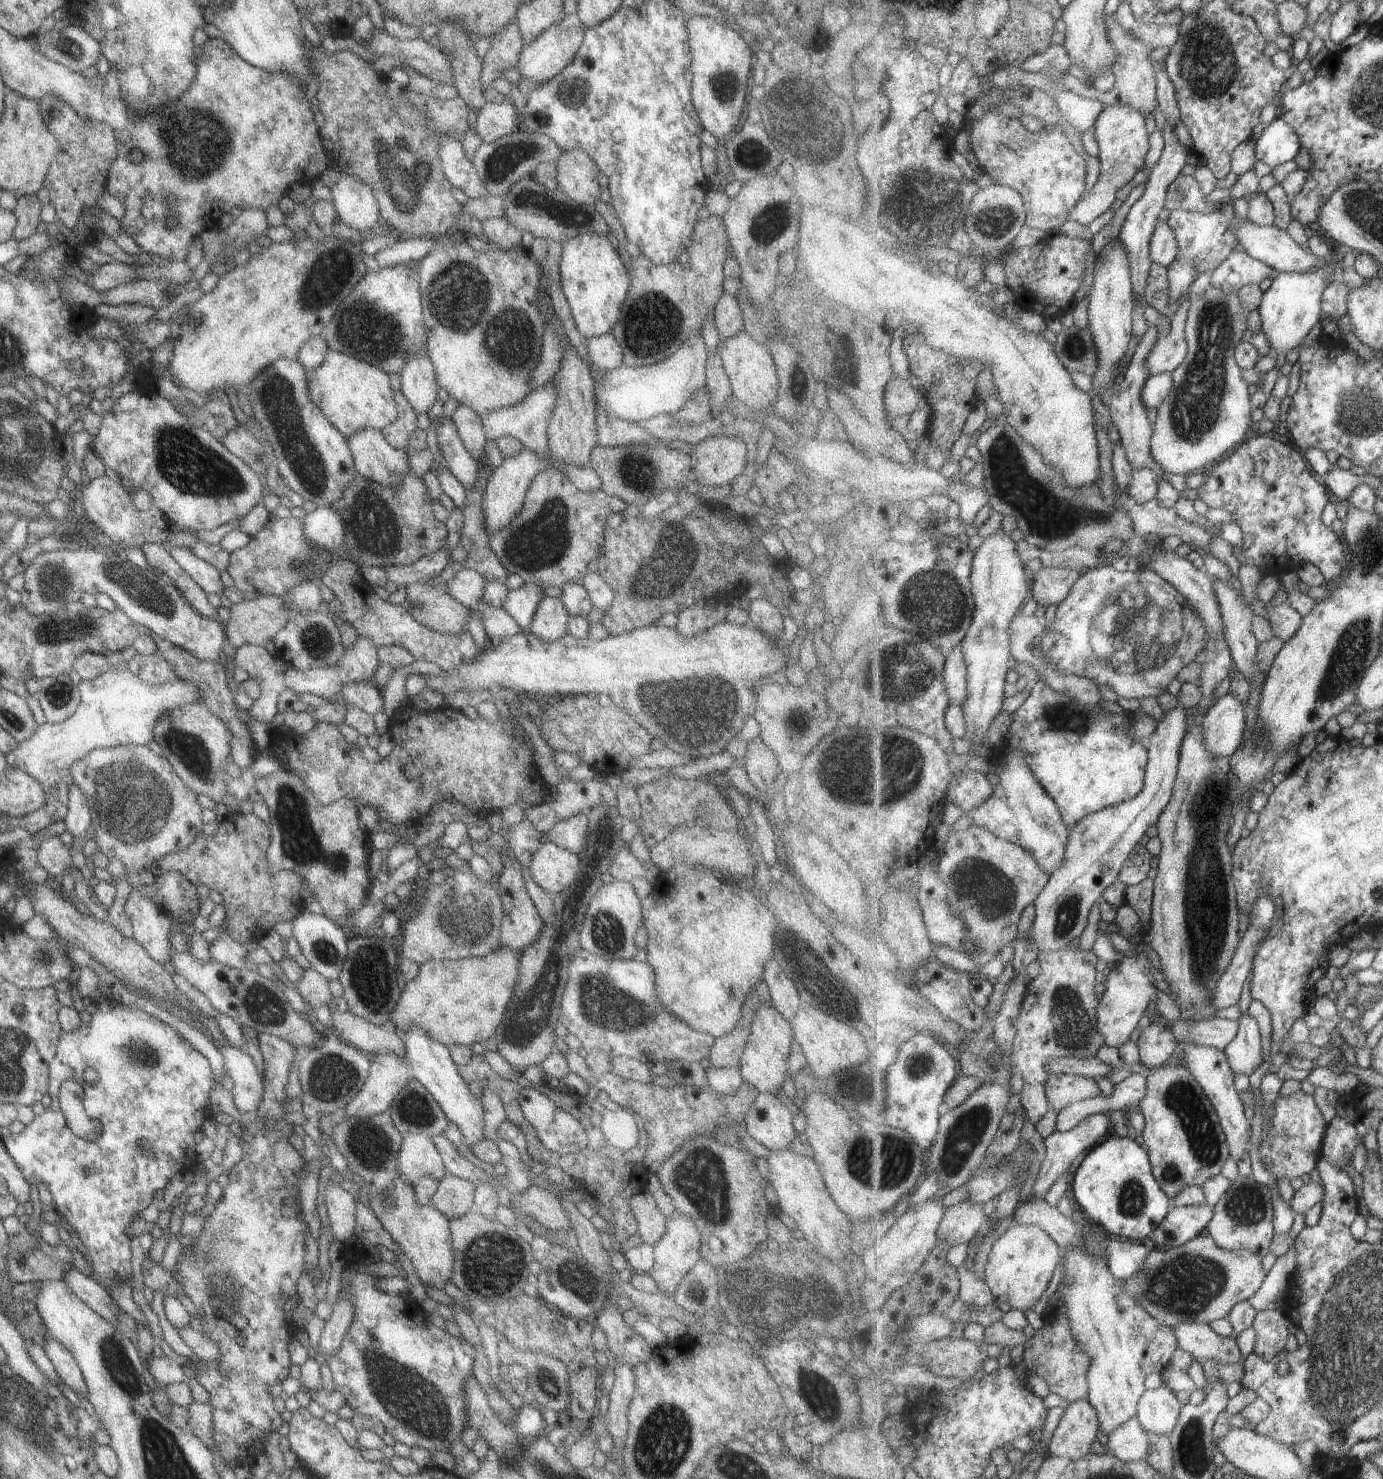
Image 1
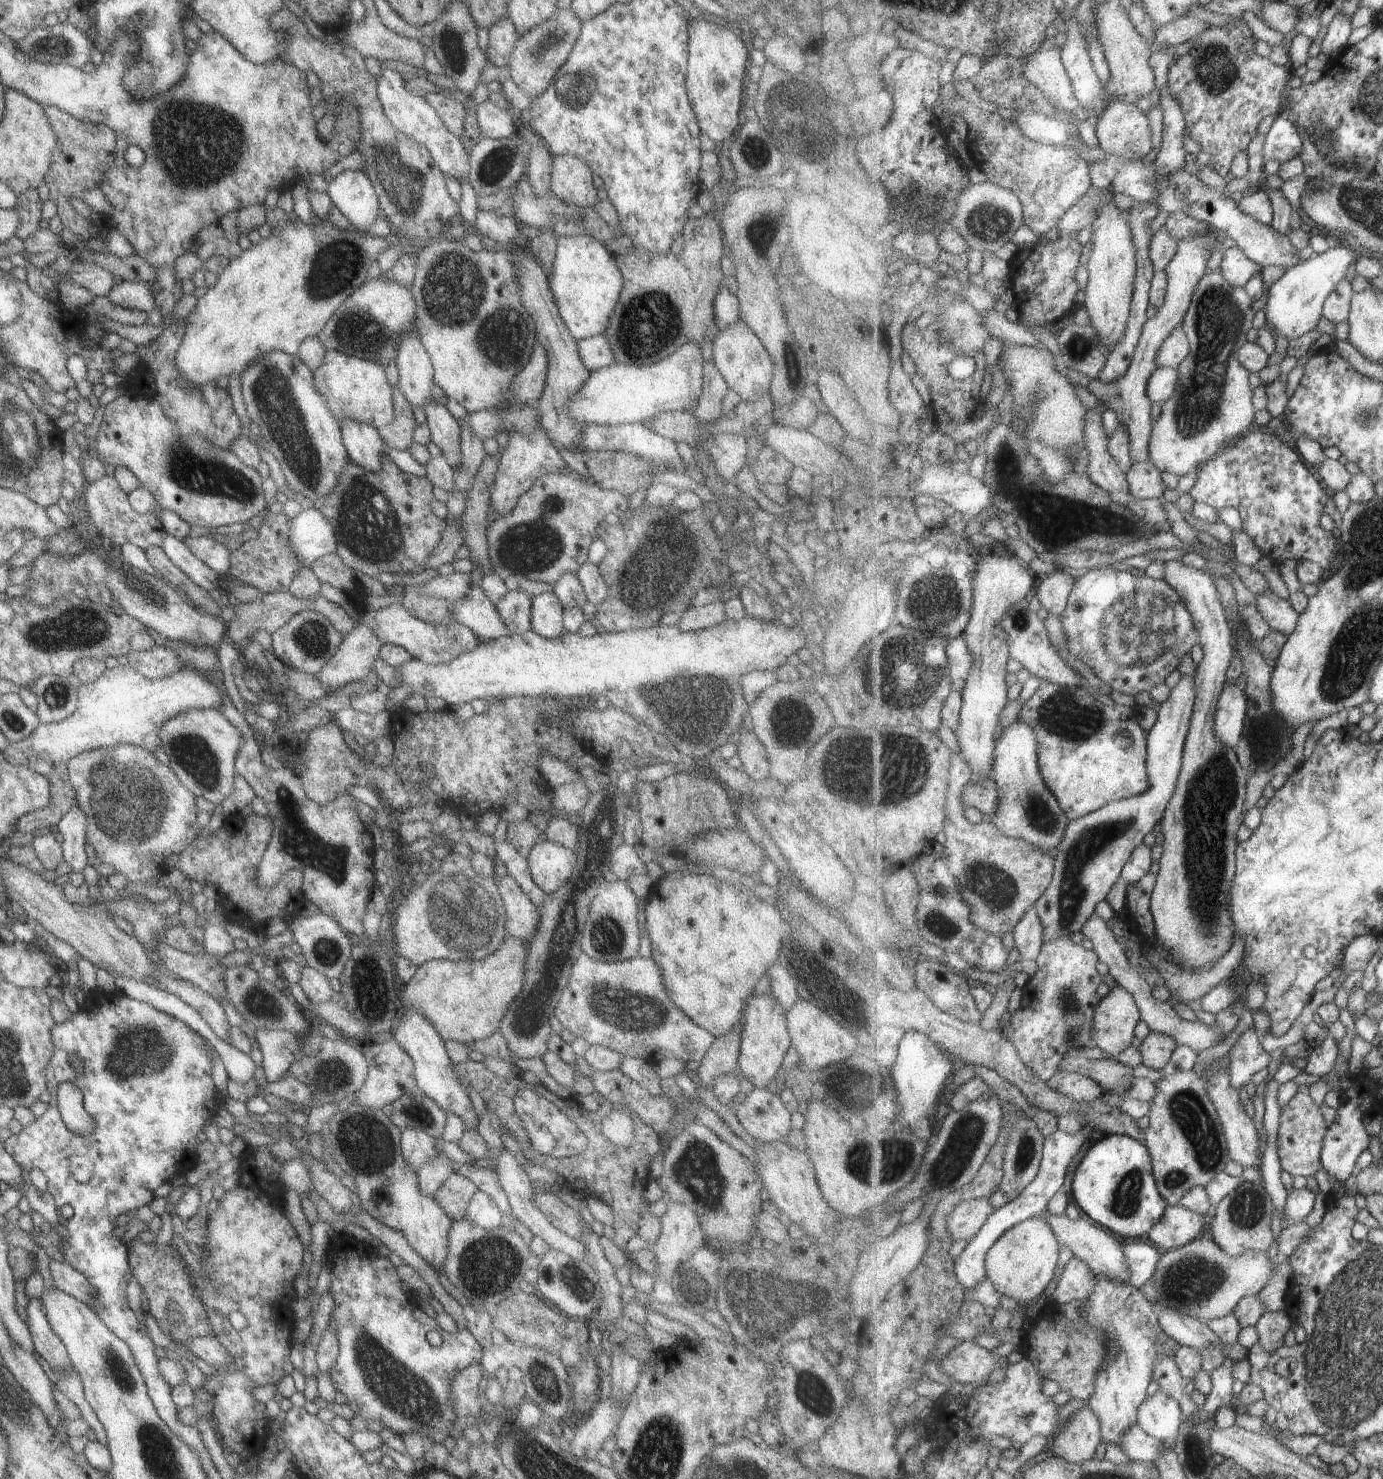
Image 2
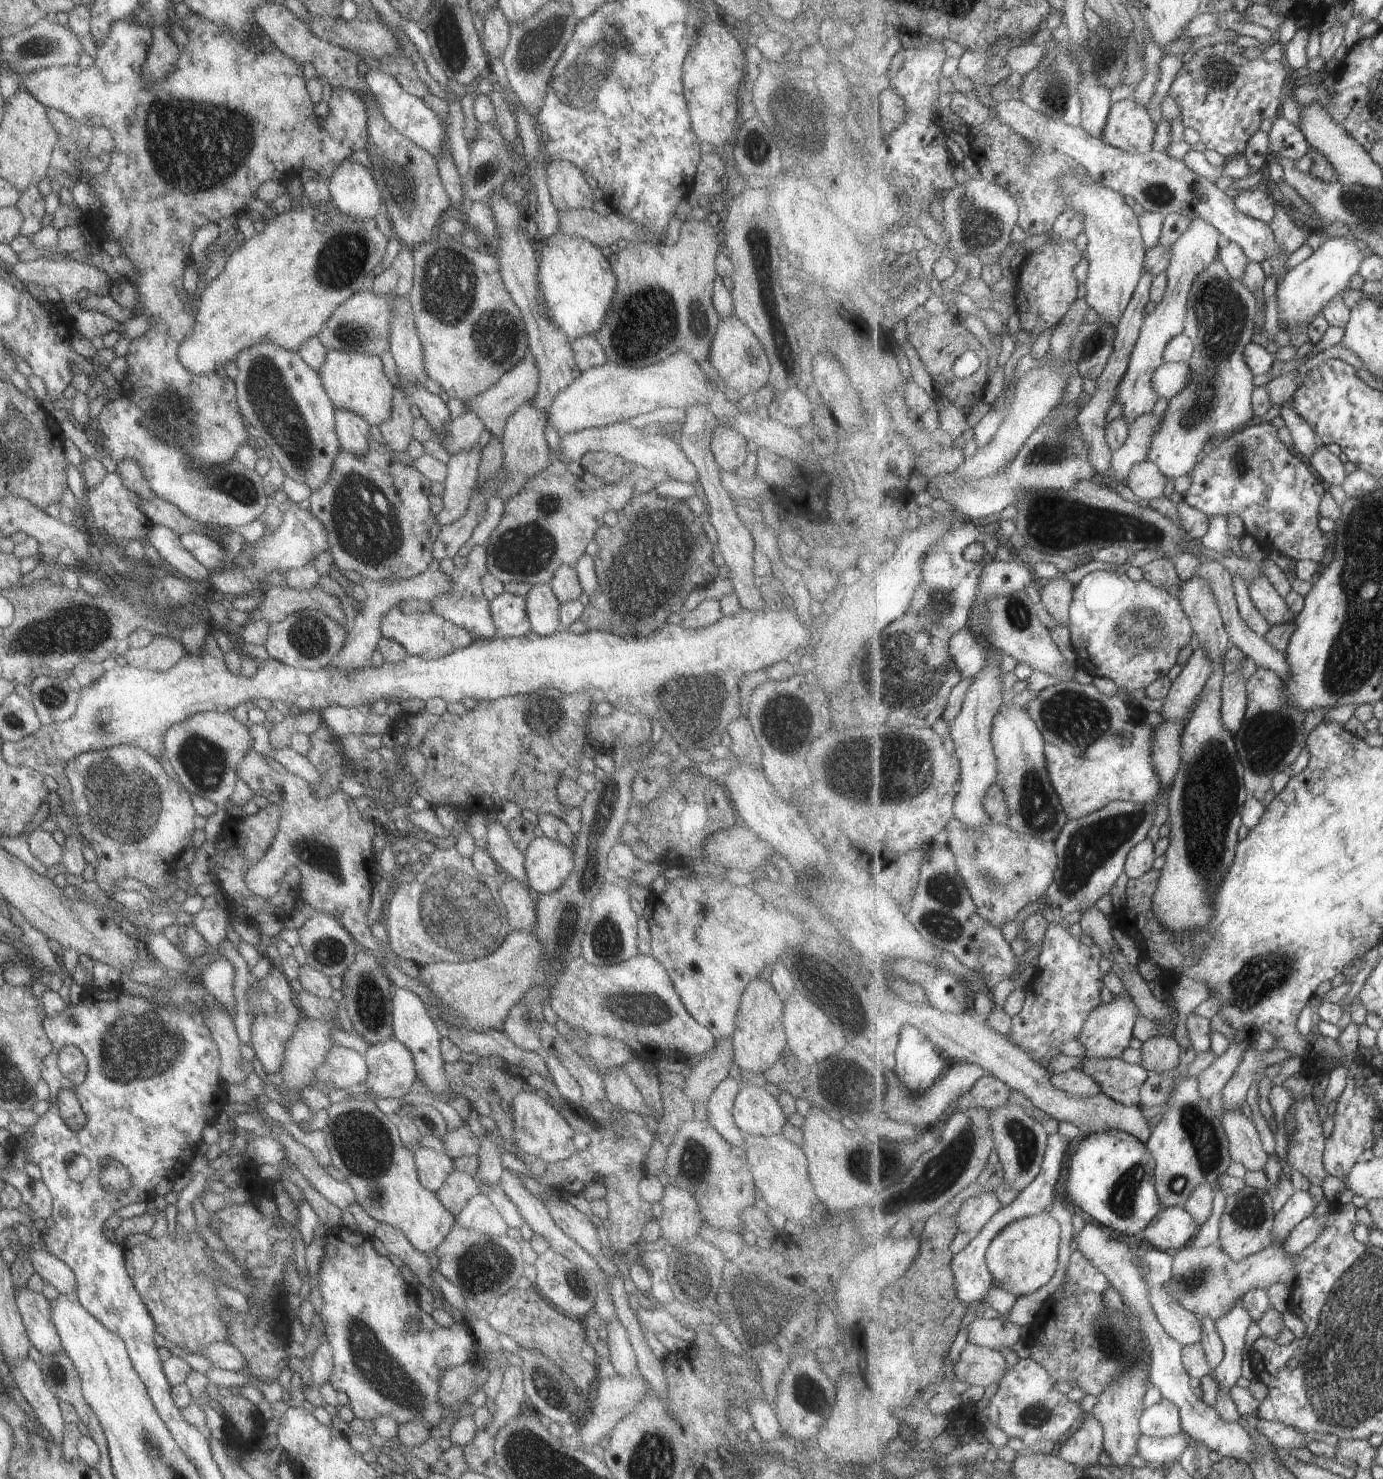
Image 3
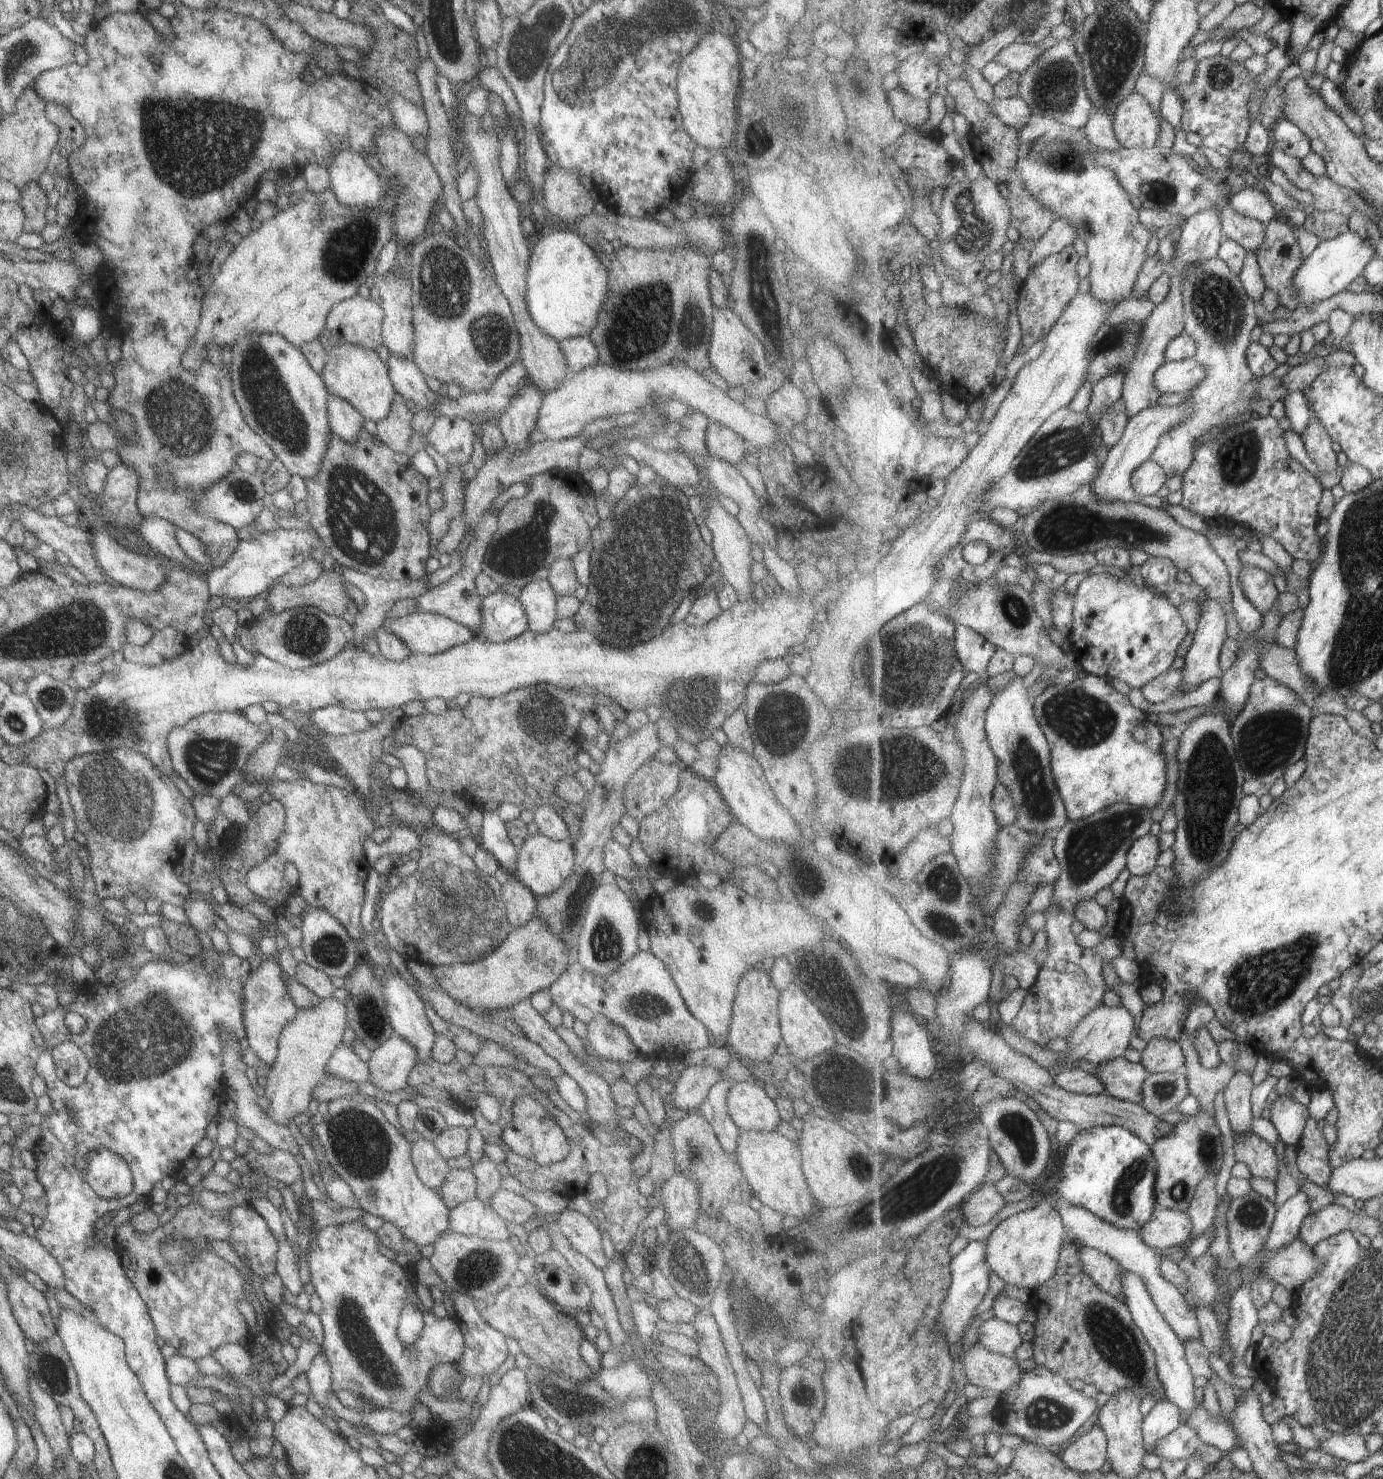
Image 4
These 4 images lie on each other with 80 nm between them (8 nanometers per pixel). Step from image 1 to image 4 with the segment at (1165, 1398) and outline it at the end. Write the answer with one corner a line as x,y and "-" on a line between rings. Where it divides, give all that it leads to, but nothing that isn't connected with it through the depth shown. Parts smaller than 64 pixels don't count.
1159,1401
1153,1406
1143,1425
1144,1443
1149,1453
1154,1452
1160,1440
1180,1427
1181,1413
1173,1401

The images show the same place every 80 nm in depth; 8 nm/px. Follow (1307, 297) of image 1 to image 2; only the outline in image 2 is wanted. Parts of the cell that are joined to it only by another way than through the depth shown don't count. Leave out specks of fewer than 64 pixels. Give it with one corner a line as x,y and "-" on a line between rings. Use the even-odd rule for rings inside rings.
1340,246
1307,259
1305,262
1285,270
1268,290
1266,304
1263,307
1266,320
1272,326
1271,333
1279,334
1288,340
1297,340
1307,332
1315,330
1324,316
1324,304
1337,285
1345,279
1345,274
1355,268
1359,254
1351,248
-
1353,264
1353,266
1352,266

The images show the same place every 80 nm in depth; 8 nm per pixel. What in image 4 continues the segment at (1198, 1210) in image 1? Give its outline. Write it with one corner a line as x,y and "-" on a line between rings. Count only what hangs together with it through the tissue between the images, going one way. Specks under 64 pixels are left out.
1158,1207
1151,1220
1138,1233
1149,1246
1166,1253
1175,1247
1187,1247
1192,1240
1193,1231
1193,1221
1186,1212

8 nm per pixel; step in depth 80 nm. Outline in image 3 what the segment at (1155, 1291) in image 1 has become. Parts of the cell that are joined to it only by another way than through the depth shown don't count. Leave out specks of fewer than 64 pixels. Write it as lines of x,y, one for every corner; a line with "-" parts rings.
1192,1243
1173,1252
1173,1278
1164,1285
1174,1299
1200,1319
1223,1318
1241,1301
1248,1291
1268,1290
1273,1284
1286,1282
1293,1286
1298,1272
1294,1260
1283,1245
1271,1245
1264,1251
1252,1254
1239,1262
1232,1259
1218,1243
1208,1247
1197,1247

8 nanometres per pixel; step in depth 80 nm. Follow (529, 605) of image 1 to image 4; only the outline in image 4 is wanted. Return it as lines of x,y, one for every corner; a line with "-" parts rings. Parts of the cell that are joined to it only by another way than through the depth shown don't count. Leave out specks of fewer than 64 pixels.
500,590
482,597
480,617
482,624
476,632
492,643
515,638
527,629
519,599

